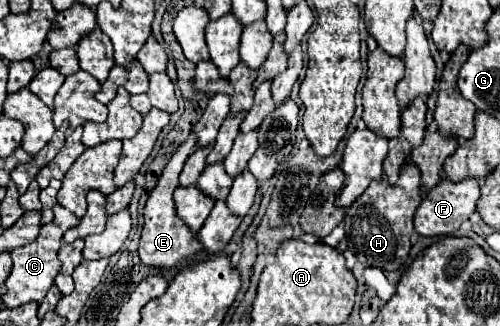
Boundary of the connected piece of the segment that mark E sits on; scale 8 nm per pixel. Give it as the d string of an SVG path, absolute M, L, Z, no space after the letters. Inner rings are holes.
M190 135L184 145L174 153L174 157L168 161L168 165L164 167L156 187L152 189L146 207L144 207L144 229L142 229L142 237L140 237L140 261L148 267L156 267L156 269L172 269L176 267L180 261L190 259L194 253L198 253L202 249L202 245L198 243L196 235L190 233L190 229L178 219L176 209L174 209L174 201L172 201L172 193L178 187L178 175L188 159L188 155L194 149L194 135Z

